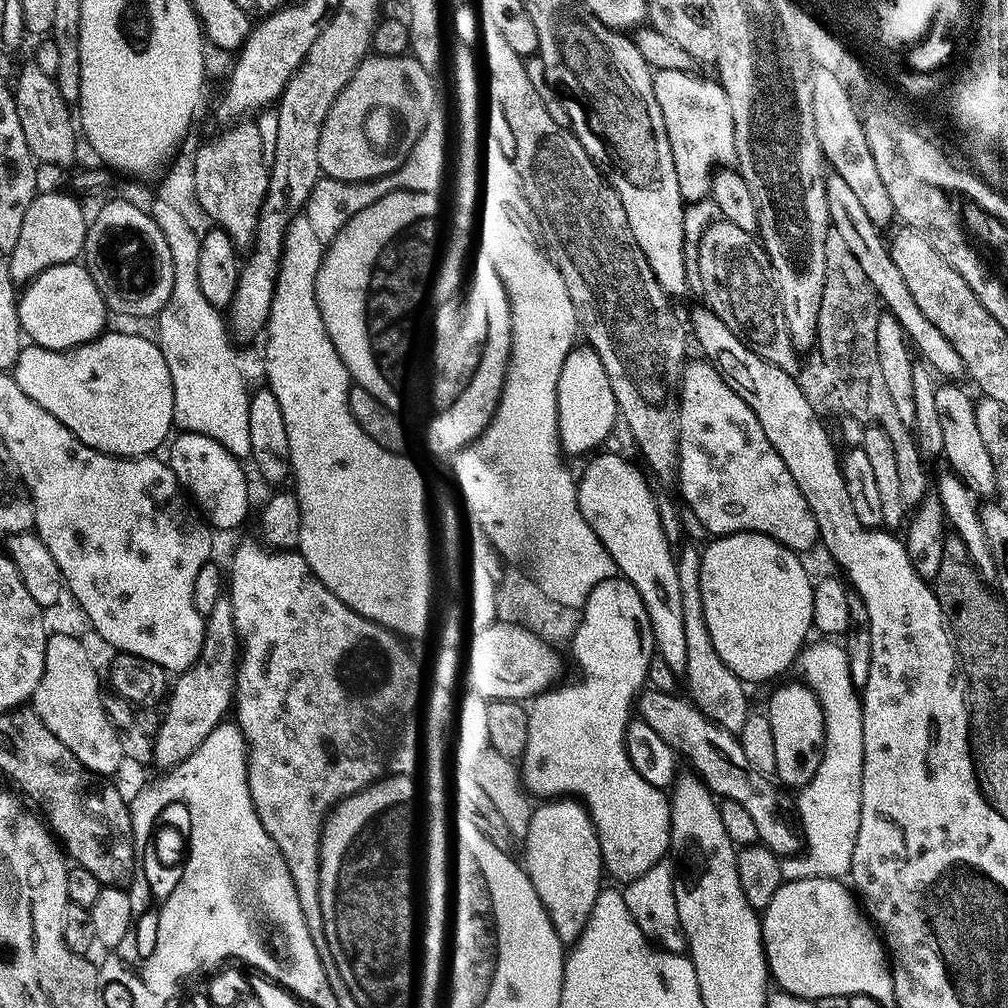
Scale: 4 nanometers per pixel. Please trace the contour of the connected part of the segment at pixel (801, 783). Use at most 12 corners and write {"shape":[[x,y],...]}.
{"shape":[[807,683],[766,709],[775,775],[792,790],[820,775],[824,707]]}

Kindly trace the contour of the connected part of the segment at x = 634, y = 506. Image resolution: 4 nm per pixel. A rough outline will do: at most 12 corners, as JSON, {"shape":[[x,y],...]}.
{"shape":[[630,461],[588,468],[586,504],[648,604],[659,655],[687,669],[682,568]]}

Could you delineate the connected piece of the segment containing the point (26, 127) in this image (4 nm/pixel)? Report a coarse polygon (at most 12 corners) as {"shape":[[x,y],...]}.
{"shape":[[28,62],[14,80],[32,159],[70,167],[78,128],[55,79]]}

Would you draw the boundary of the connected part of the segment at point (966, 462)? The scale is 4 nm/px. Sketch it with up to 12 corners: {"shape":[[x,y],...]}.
{"shape":[[939,387],[937,410],[951,471],[984,498],[996,463],[982,440],[977,401]]}

